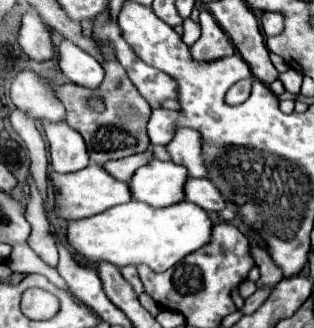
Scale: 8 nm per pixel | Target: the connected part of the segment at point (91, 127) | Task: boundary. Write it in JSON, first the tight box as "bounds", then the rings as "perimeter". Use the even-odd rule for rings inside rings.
{"bounds":[56,39,150,165],"perimeter":[[[94,39],[94,43],[100,49],[100,55],[104,57],[102,69],[106,71],[106,75],[104,75],[102,85],[96,89],[86,89],[82,85],[62,83],[56,89],[56,97],[66,109],[66,123],[70,127],[76,127],[76,131],[80,131],[80,135],[84,137],[86,147],[88,147],[88,155],[90,155],[90,163],[102,165],[110,159],[122,159],[128,155],[136,155],[136,153],[142,153],[150,147],[150,139],[146,133],[146,125],[150,119],[150,105],[136,91],[134,83],[128,79],[126,71],[120,67],[116,51],[112,49],[112,45],[104,43],[102,39]],[[92,95],[98,95],[104,99],[104,103],[106,103],[104,113],[92,113],[86,109],[84,101]]]}

